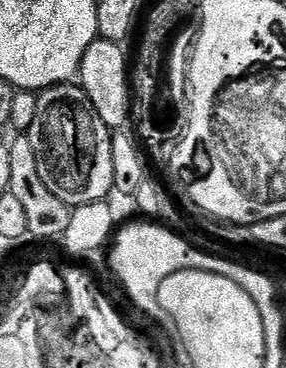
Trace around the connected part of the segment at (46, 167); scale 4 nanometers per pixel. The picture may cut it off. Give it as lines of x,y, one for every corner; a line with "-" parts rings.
74,82
49,87
38,92
38,97
37,117
33,117
29,138
37,156
37,169
41,169
41,177
45,177
45,185
49,185
52,193
73,209
104,202
107,194
115,191
112,128
97,117
93,101
89,101
82,86

